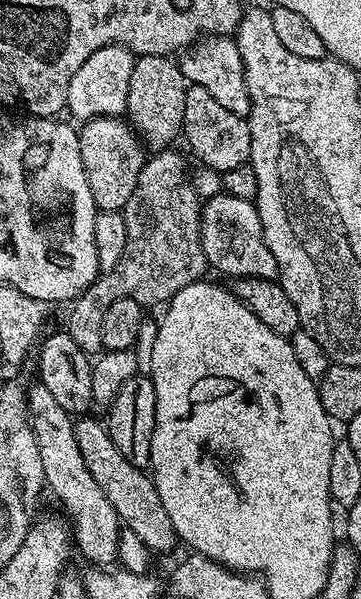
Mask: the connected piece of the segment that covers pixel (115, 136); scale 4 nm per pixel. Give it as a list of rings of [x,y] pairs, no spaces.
[[[121,116],[93,117],[78,129],[78,142],[94,208],[99,211],[125,209],[128,199],[132,199],[132,191],[136,191],[136,179],[140,179],[142,164],[147,159],[144,146],[129,120]]]

